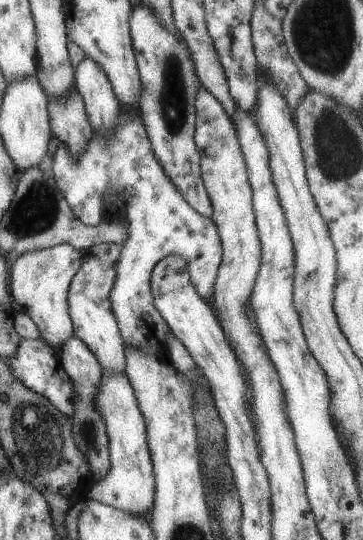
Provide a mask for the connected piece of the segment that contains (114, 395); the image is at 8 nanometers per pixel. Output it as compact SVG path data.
M103 369L101 371L101 378L98 380L99 391L94 394L92 407L105 427L110 465L101 480L91 483L86 490L85 499L104 504L110 509L149 515L154 497L154 476L146 445L145 425L125 373L109 374Z

